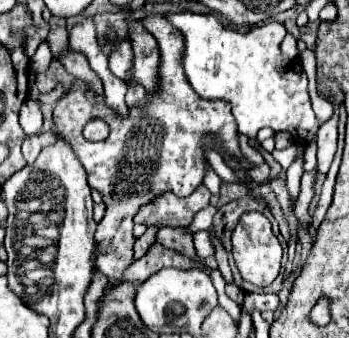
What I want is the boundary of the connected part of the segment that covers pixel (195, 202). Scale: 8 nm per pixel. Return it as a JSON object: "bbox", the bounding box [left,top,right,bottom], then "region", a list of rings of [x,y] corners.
{"bbox":[133,185,211,227],"region":[[[199,185],[189,197],[177,197],[171,191],[157,195],[153,201],[143,205],[133,221],[147,225],[173,225],[173,227],[189,227],[195,213],[209,205],[211,193],[205,185]]]}

